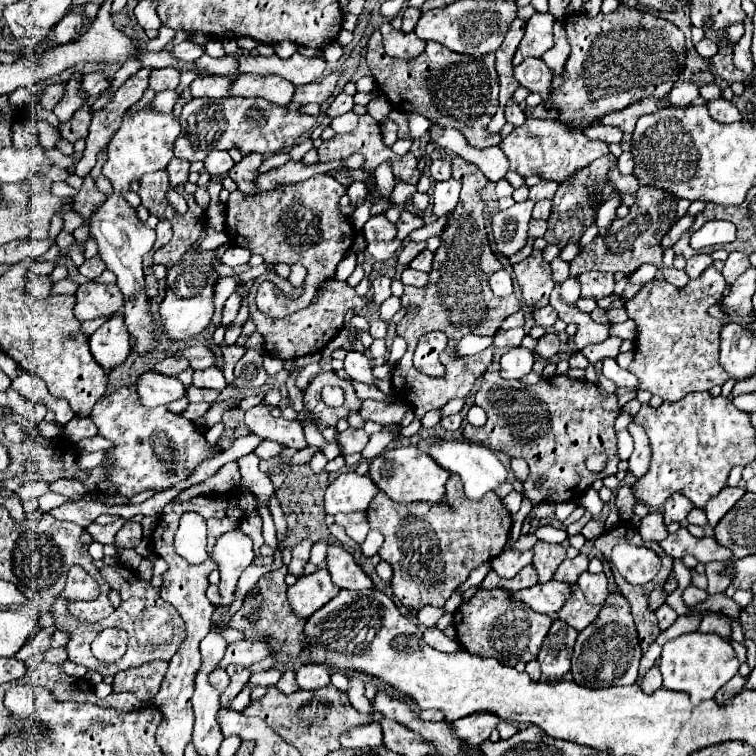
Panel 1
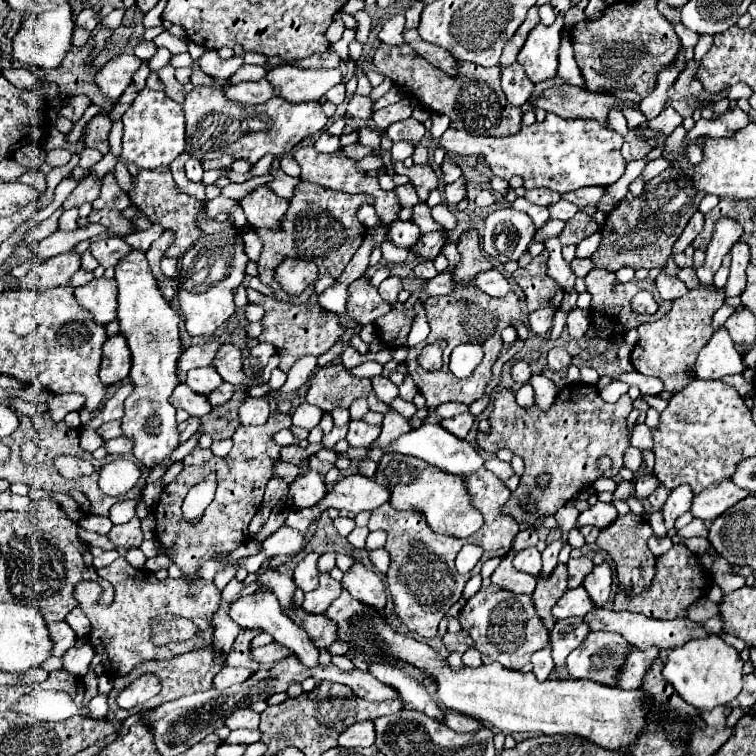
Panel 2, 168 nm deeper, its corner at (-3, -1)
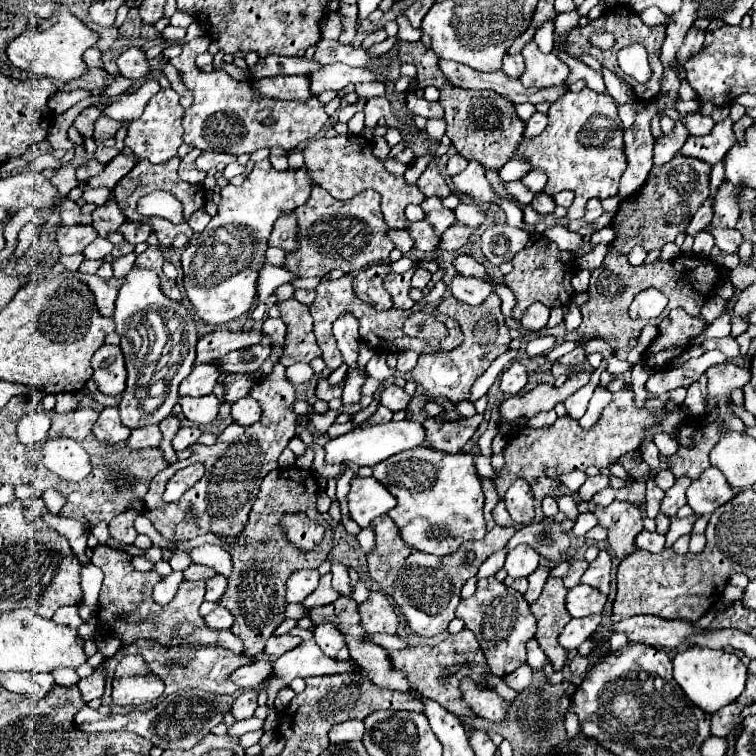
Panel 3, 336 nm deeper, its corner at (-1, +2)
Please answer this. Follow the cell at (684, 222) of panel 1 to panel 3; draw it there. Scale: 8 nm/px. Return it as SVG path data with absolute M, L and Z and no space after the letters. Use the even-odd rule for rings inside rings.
M707 198L707 200L703 202L703 206L695 212L695 216L693 216L693 220L691 220L687 232L689 232L691 236L695 236L697 232L705 230L705 228L711 224L711 218L713 218L713 200Z

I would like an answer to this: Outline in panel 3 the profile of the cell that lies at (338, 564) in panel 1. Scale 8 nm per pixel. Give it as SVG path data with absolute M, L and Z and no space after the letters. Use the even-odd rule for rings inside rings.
M371 592L369 600L359 604L359 612L367 634L397 634L399 616L381 592Z

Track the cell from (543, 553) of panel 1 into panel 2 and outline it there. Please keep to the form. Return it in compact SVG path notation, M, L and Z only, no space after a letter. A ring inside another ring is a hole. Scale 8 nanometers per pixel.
M559 563L551 575L537 575L537 589L531 595L535 601L535 607L545 623L545 627L551 631L553 629L553 615L551 615L551 607L557 603L557 599L565 593L567 589L567 565Z

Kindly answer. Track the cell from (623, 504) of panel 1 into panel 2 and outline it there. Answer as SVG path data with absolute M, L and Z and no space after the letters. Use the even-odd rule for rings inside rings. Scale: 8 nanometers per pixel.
M639 475L637 479L635 479L635 489L633 489L633 495L637 497L637 499L645 499L645 497L649 497L651 493L653 493L653 489L657 487L657 479L655 477L651 477L651 475Z

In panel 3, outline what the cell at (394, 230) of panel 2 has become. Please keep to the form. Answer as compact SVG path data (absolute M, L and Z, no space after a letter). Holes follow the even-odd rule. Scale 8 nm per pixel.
M427 220L413 222L407 232L415 238L415 248L417 248L417 250L421 250L421 252L435 252L435 250L439 248L441 236L435 234L433 226L431 226Z

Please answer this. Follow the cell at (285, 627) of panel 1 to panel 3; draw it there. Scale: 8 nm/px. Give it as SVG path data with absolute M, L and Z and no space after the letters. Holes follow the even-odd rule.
M341 596L335 604L327 604L323 608L311 610L309 618L315 624L321 624L323 620L331 620L341 634L355 634L355 636L365 634L365 628L361 626L359 604L347 596Z

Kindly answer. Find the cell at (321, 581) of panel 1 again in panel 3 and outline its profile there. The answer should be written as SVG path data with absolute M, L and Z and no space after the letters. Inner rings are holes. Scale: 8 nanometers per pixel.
M325 574L325 576L321 576L321 580L319 580L319 586L305 598L305 602L303 602L303 606L305 608L319 608L319 606L327 606L327 604L331 604L331 602L335 602L339 598L339 594L331 588L331 574Z

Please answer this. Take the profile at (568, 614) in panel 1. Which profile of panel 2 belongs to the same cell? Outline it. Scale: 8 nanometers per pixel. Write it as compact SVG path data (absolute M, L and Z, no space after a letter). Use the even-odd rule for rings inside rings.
M595 607L593 611L589 611L583 617L583 621L591 627L591 631L617 631L617 633L625 635L625 639L629 639L629 643L633 643L641 651L647 647L657 647L657 649L681 647L681 643L685 643L693 637L693 633L691 633L693 621L689 621L689 619L661 621L661 619L649 619L645 615L637 615L637 613L629 613L629 611L613 611L607 607Z

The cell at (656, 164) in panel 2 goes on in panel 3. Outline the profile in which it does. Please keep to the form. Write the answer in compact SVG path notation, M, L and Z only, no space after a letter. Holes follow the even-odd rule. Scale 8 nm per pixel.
M725 118L715 124L713 132L707 136L689 136L681 152L685 156L697 156L705 160L707 164L717 164L723 160L727 150L735 144L735 134L733 134L733 120Z

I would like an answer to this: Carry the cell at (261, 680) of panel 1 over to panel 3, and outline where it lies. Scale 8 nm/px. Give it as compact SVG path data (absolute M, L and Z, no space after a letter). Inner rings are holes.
M305 640L291 652L285 652L281 658L273 664L273 676L269 680L269 688L265 690L269 694L269 704L273 704L277 692L293 678L309 678L309 676L323 676L323 674L349 674L357 672L355 664L331 660L321 652L321 648L315 644L315 640Z

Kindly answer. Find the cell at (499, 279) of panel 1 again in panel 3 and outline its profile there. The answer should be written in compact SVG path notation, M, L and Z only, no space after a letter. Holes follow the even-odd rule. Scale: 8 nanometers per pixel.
M455 276L449 284L449 290L457 300L471 306L481 304L493 292L489 282L479 280L479 278L465 278L465 276Z

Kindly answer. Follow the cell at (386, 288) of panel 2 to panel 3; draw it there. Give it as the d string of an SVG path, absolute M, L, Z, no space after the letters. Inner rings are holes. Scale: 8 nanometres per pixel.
M415 268L403 272L403 274L389 274L387 276L387 290L393 296L393 306L395 308L413 308L415 300L409 298L411 290L411 276L415 274Z

